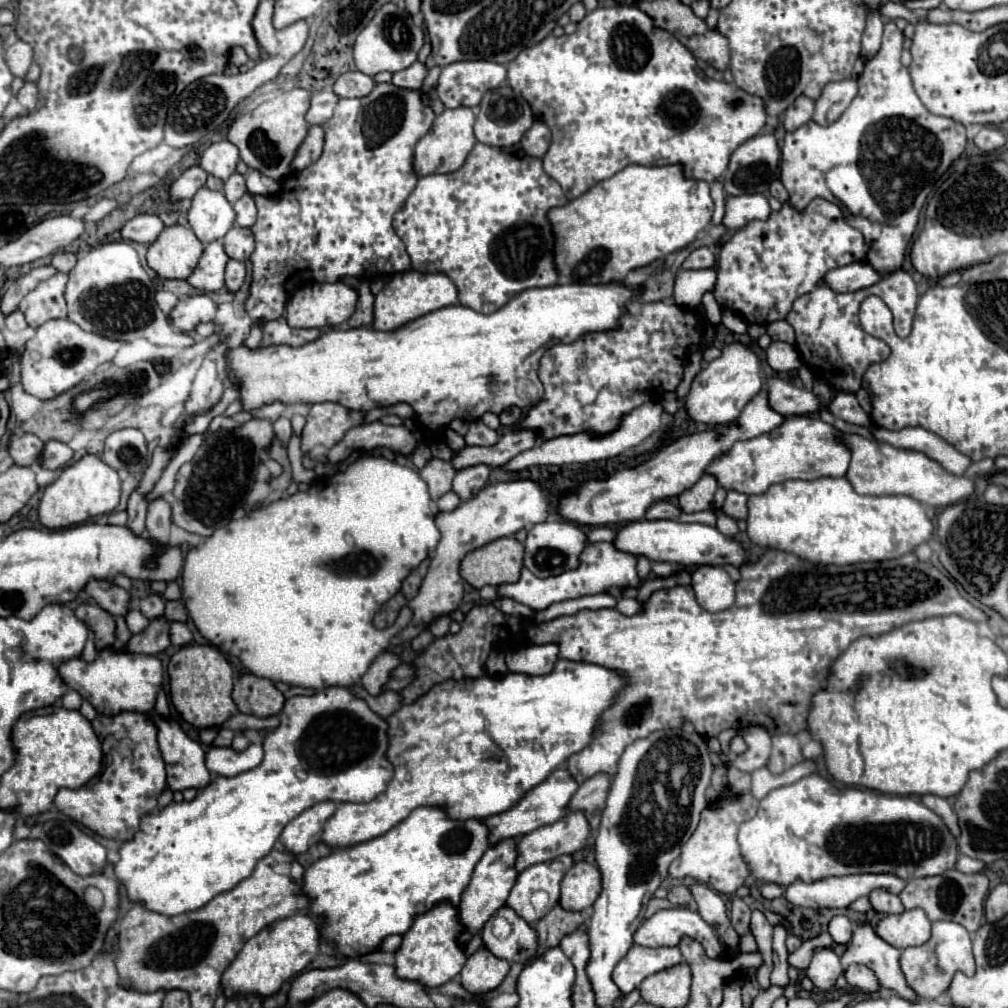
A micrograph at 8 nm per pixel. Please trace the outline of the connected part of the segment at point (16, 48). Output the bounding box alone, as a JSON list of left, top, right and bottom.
[6,40,32,78]

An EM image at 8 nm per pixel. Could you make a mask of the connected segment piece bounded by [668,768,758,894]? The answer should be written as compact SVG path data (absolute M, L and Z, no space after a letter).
M730 768L728 784L730 784L730 792L734 792L734 796L738 796L738 800L722 800L722 804L718 804L718 800L716 800L716 802L708 804L702 810L700 824L698 824L694 836L690 836L690 840L682 846L682 854L670 864L670 870L668 870L672 878L688 876L700 884L706 884L706 886L718 890L720 894L734 894L750 878L750 868L748 868L746 860L742 858L736 834L738 834L738 826L742 822L754 818L754 814L758 812L758 800L750 792L752 778L748 772Z

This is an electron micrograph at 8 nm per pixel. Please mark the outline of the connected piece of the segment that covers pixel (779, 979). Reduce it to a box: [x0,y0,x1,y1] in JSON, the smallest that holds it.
[770,926,788,986]

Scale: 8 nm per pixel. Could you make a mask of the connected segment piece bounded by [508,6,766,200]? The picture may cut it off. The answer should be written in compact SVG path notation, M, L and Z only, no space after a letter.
M600 6L594 12L588 12L586 14L586 18L578 24L578 30L574 34L570 34L570 36L566 34L566 36L560 36L560 38L546 36L546 40L542 40L540 44L522 50L508 64L508 84L510 84L510 88L514 88L514 92L518 92L530 104L530 108L534 106L536 120L540 120L542 124L546 124L550 128L550 132L552 132L552 144L550 144L548 152L544 154L542 162L544 162L546 174L550 178L554 178L558 184L562 184L562 190L566 192L566 198L568 200L574 200L574 198L582 196L596 182L602 182L602 180L614 176L616 172L620 172L628 164L642 164L642 166L682 164L686 178L714 182L728 168L728 162L730 162L732 152L740 144L744 144L746 140L750 140L752 136L760 134L762 132L762 126L766 124L766 110L764 110L764 104L762 104L762 100L758 96L752 96L752 94L736 88L734 84L700 78L696 74L696 58L690 54L690 50L684 48L670 32L656 28L654 22L650 20L650 16L646 16L636 6Z

